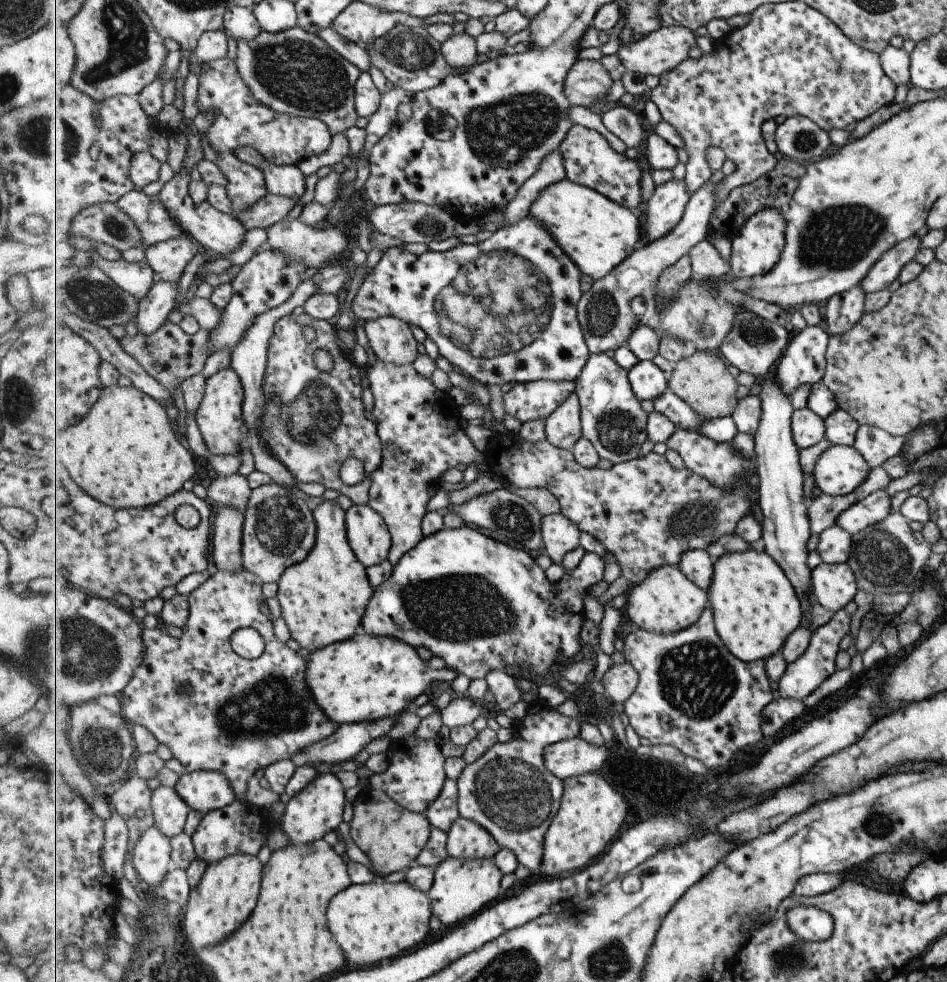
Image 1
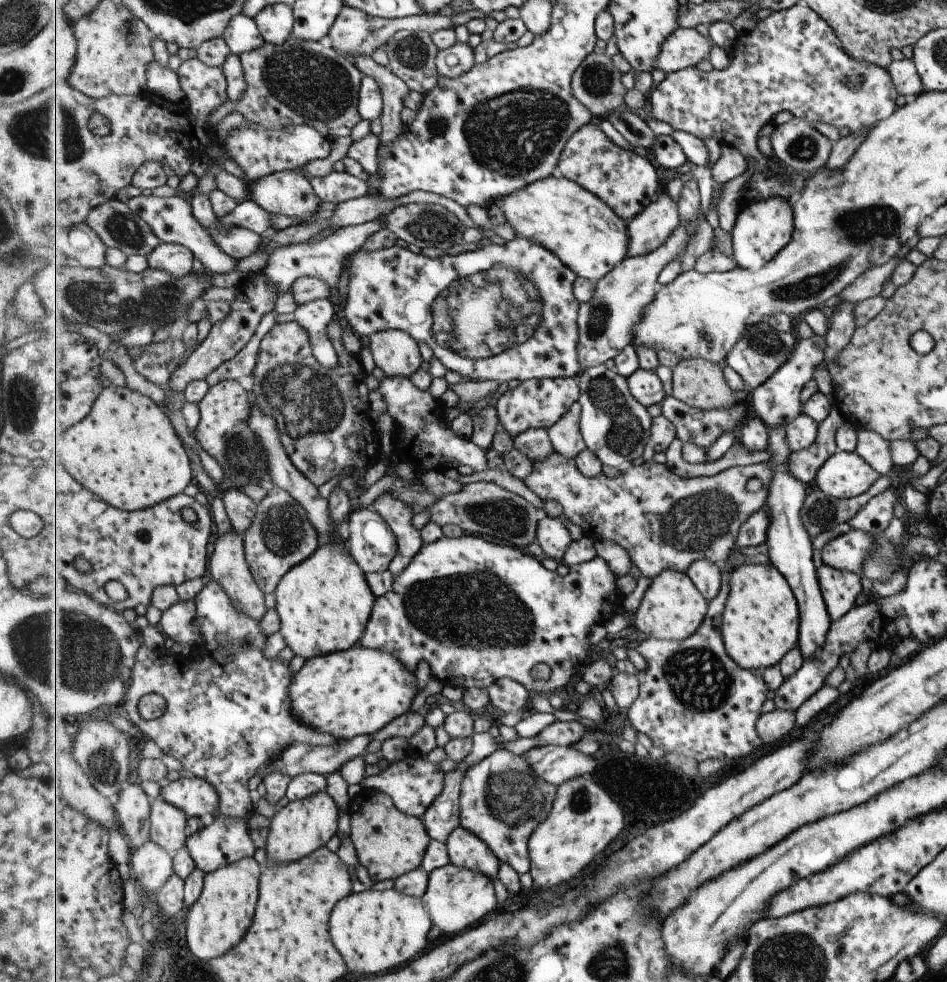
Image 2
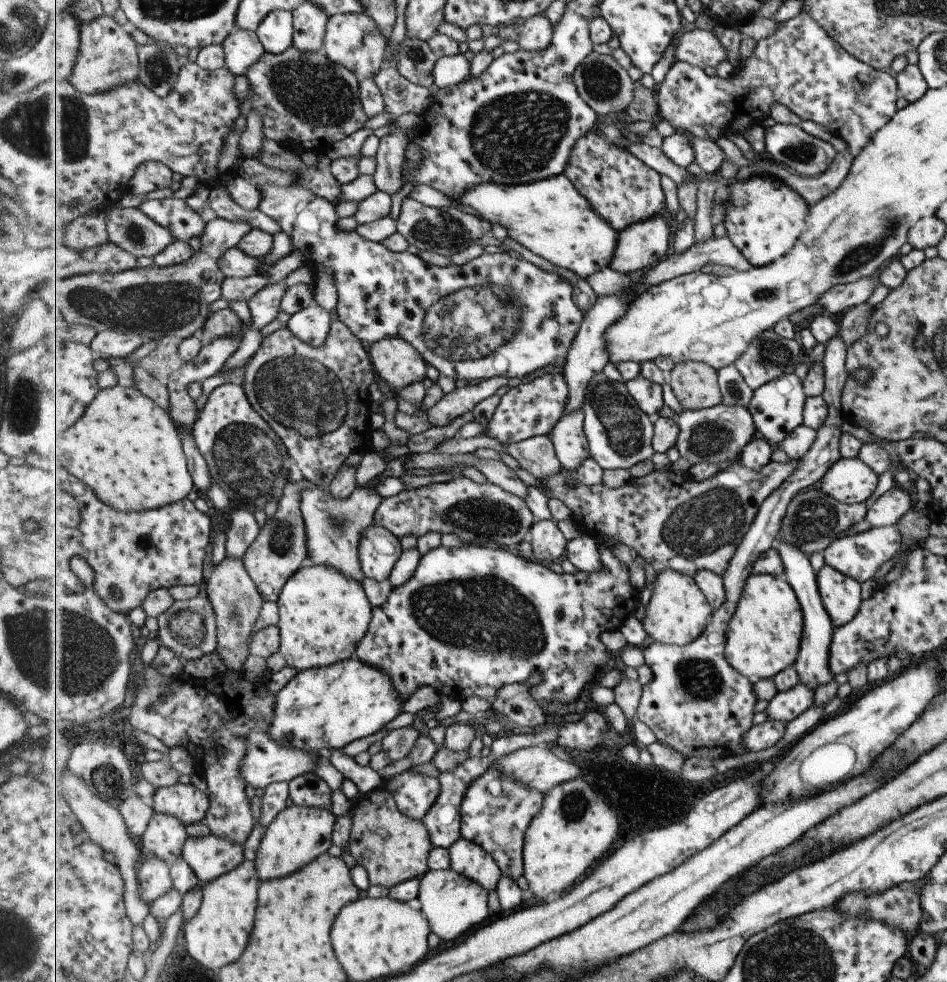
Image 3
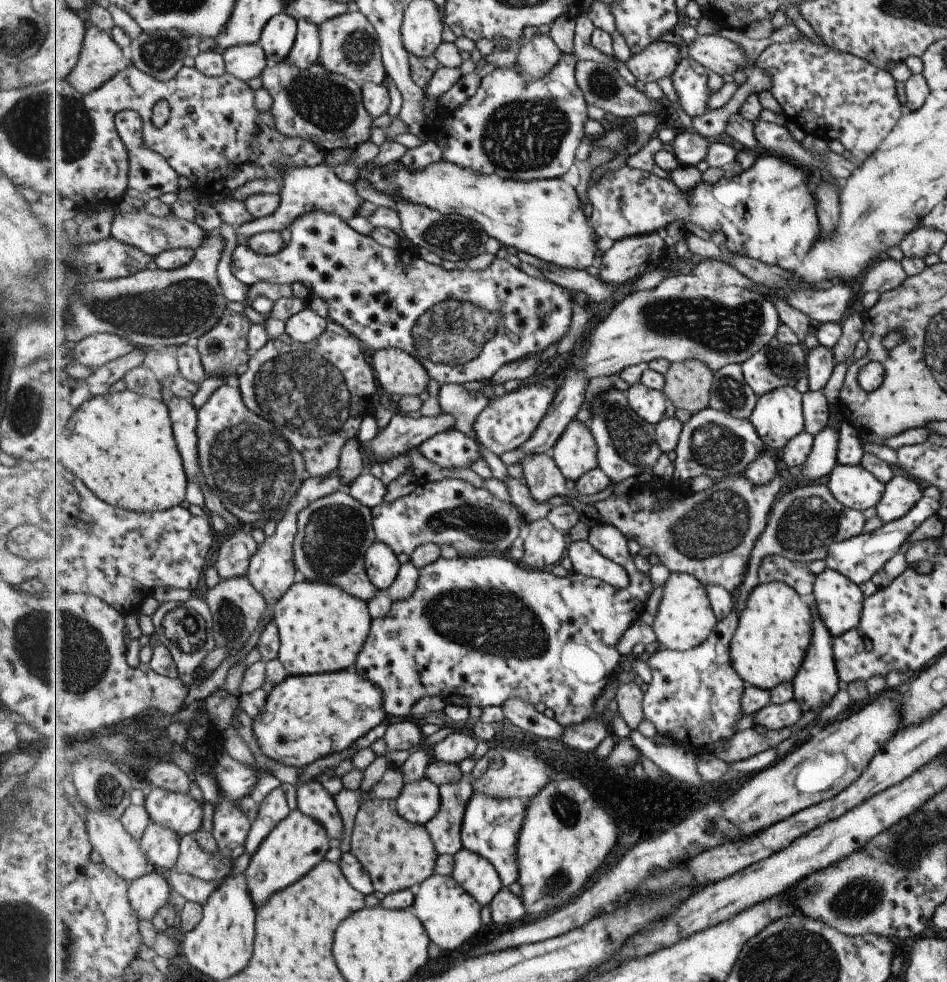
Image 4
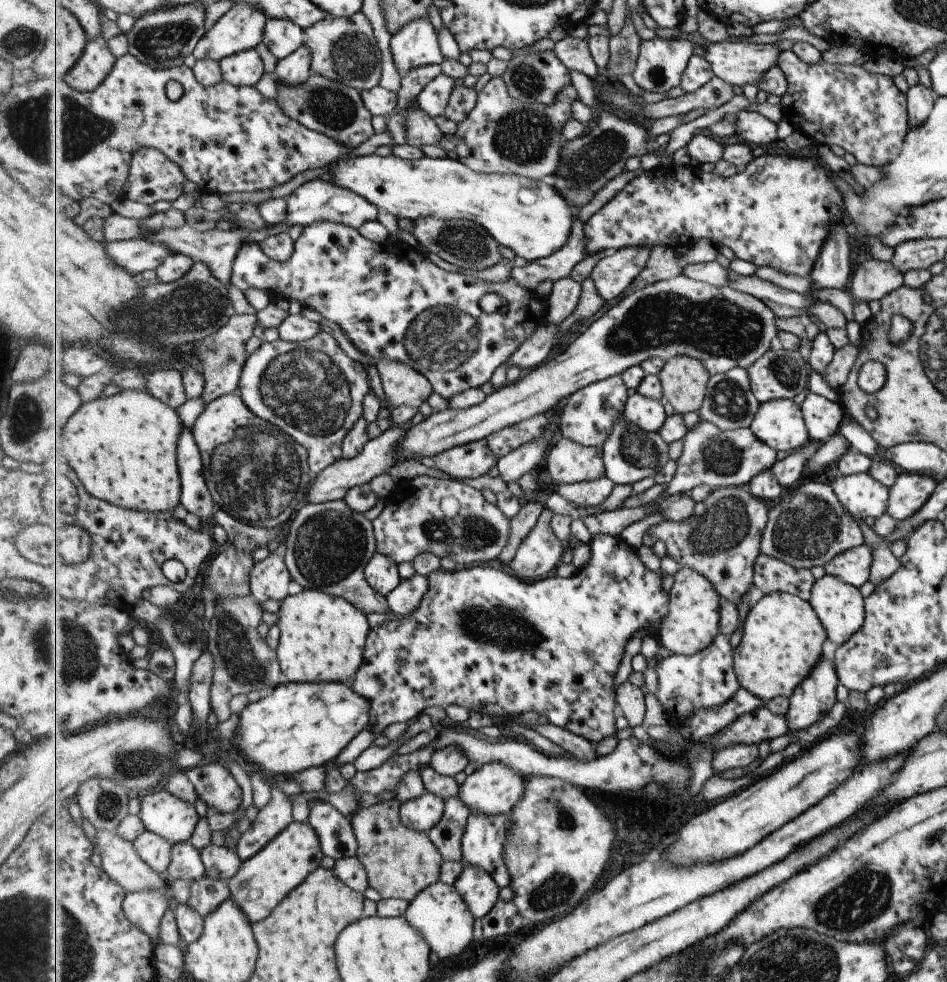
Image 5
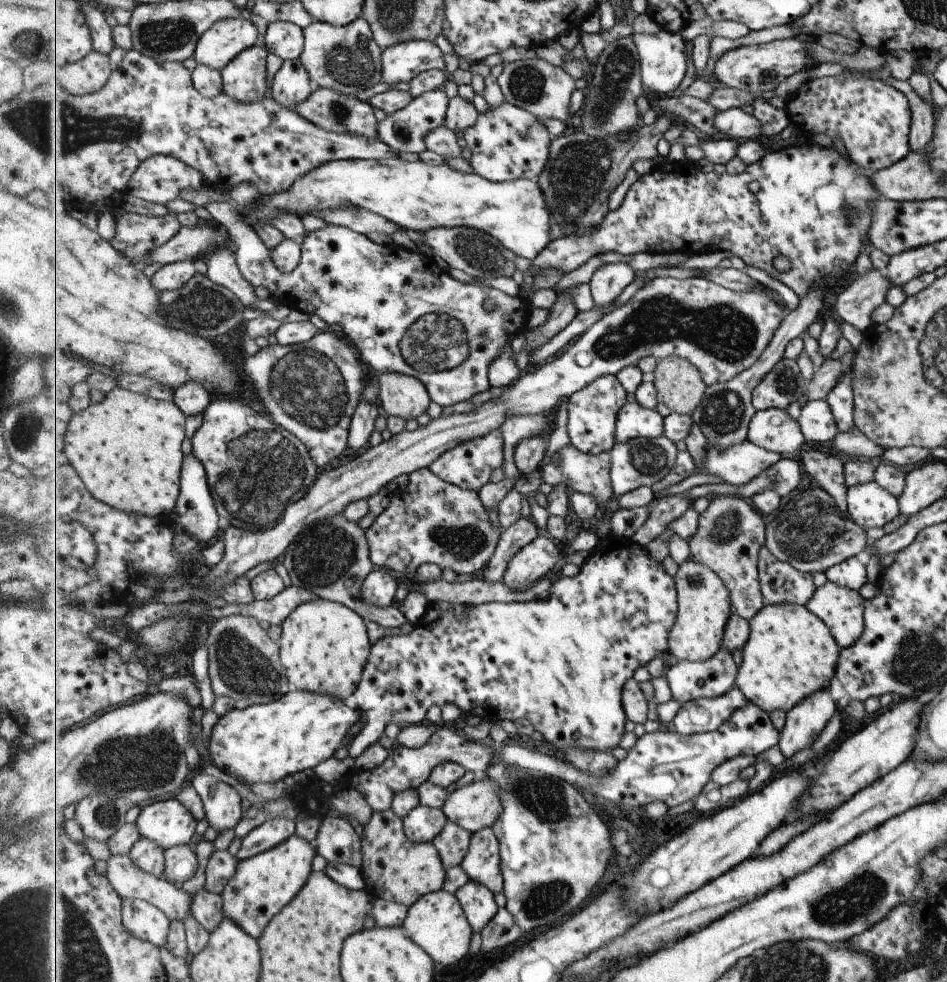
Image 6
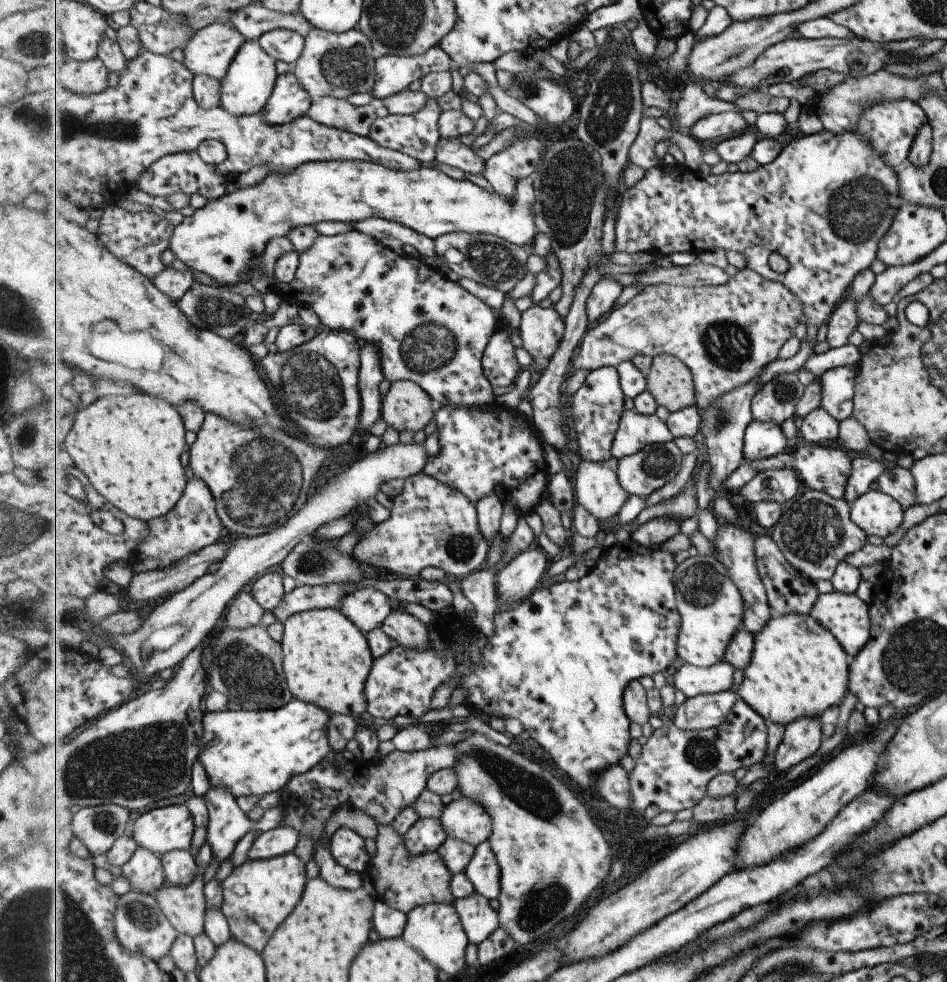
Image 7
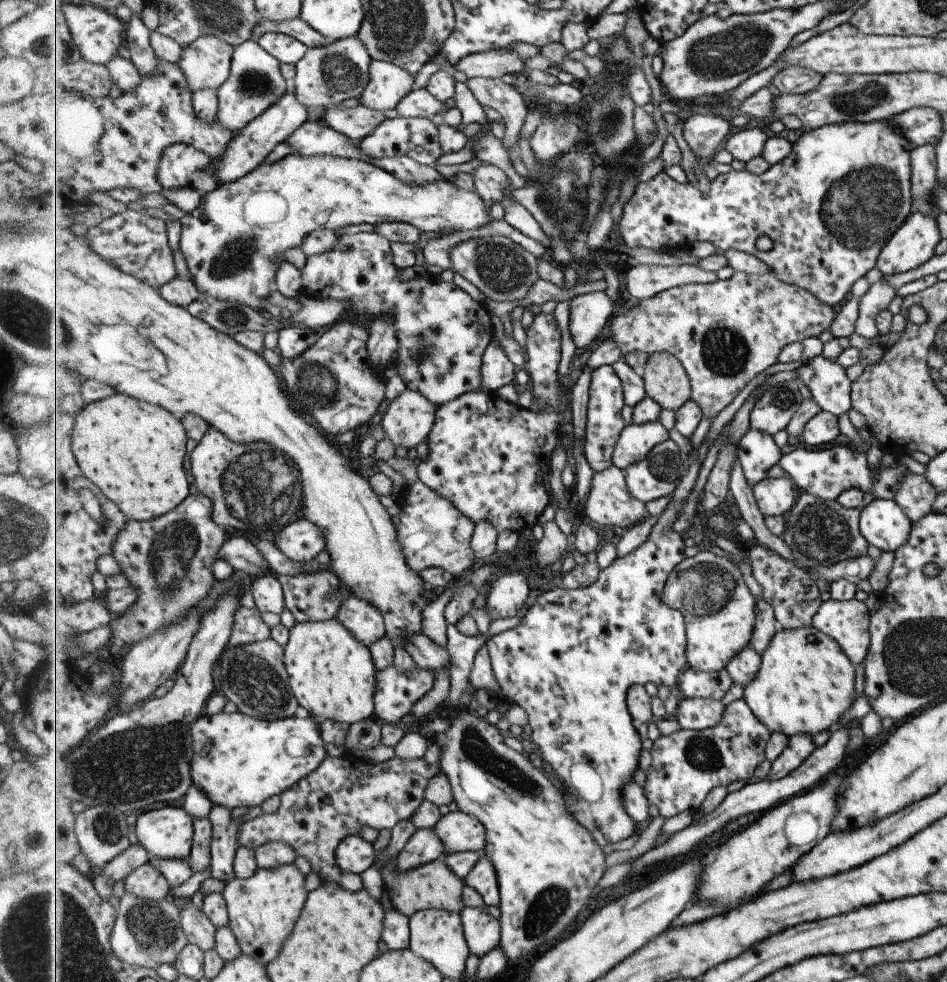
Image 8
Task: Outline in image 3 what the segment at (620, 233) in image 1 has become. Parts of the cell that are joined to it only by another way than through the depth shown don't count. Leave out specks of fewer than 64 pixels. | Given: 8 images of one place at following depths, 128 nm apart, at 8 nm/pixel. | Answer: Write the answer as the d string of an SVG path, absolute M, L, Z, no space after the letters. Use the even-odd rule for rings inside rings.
M565 175L527 184L477 184L465 192L465 196L450 199L473 208L479 212L479 217L491 224L503 226L508 236L531 252L579 274L581 278L589 278L595 272L611 267L620 244L620 232L597 214L588 197Z

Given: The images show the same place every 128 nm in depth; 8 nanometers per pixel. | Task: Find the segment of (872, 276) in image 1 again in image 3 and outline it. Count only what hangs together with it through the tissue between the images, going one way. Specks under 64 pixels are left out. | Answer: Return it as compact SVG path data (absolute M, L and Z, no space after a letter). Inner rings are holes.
M875 277L860 278L853 283L837 284L824 292L813 305L821 308L821 314L833 316L833 314L839 314L853 305L864 303L876 285Z

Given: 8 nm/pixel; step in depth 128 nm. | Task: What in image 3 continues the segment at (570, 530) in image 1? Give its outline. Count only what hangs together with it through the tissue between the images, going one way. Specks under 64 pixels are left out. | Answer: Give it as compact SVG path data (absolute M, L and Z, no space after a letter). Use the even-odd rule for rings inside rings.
M553 518L533 524L528 540L535 560L545 565L563 558L563 554L568 551L569 541Z

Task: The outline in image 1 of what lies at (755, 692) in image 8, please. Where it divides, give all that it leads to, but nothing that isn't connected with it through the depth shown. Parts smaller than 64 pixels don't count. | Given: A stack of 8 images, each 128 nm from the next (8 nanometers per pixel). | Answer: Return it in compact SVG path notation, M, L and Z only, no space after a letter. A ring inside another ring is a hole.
M765 550L721 556L715 561L713 584L708 592L720 637L739 660L749 664L779 654L804 620L800 593L784 568Z

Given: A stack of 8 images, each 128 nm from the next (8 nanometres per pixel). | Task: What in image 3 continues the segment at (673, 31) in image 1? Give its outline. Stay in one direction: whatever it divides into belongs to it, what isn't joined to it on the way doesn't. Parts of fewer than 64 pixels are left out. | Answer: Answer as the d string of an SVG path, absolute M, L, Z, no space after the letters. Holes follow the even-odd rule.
M695 29L680 37L674 54L677 61L689 62L701 68L716 68L727 60L727 50L712 31Z

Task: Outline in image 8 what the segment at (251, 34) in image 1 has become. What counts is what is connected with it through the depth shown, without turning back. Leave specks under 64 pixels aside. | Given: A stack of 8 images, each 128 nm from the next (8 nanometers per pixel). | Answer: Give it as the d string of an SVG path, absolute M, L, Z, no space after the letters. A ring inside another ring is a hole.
M246 41L234 51L232 73L219 89L218 121L230 130L241 132L253 120L263 115L275 105L292 87L291 82L283 78L280 61L266 52L257 41Z

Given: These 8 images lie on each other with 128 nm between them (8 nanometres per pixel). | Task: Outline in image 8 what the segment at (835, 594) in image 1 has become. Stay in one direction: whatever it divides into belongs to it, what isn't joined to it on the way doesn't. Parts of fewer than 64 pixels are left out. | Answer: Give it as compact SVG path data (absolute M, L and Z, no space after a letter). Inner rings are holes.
M852 598L822 602L811 626L835 640L848 654L849 660L860 665L868 653L867 640L871 640L871 634L867 634L867 624L870 624L869 612L864 602Z

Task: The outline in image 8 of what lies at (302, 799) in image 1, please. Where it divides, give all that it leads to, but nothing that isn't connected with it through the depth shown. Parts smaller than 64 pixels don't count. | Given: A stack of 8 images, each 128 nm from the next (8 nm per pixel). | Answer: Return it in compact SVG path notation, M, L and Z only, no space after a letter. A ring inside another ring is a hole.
M291 864L275 869L258 867L250 878L234 878L225 884L223 894L230 917L229 926L244 954L253 956L265 966L280 955L301 919L310 894L305 878L303 872Z

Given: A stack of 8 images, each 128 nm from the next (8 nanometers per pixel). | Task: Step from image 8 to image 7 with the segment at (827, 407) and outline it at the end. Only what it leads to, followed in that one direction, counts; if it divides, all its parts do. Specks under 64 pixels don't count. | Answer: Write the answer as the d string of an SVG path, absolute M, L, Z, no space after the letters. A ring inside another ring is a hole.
M849 366L824 371L820 381L820 408L838 424L852 414L852 395L856 372Z

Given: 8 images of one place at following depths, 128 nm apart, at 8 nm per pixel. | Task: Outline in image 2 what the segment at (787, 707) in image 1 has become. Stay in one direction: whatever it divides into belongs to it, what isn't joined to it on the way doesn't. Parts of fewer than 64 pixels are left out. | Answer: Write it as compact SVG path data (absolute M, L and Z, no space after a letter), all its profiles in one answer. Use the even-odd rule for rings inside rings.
M775 708L768 713L762 714L757 721L756 727L763 744L779 742L795 728L795 712Z

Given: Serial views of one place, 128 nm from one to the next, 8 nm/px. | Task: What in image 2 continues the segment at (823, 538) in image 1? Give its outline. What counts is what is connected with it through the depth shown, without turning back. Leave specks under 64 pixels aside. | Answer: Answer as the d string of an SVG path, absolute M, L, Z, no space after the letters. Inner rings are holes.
M851 529L825 542L820 552L823 565L862 575L863 558L873 554L873 534Z

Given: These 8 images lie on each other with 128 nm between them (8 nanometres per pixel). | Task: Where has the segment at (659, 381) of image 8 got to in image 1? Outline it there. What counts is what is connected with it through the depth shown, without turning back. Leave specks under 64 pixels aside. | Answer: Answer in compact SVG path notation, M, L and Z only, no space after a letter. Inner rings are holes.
M690 351L687 356L676 363L673 376L668 380L668 383L675 394L686 400L695 411L701 414L703 418L707 418L707 420L733 416L737 410L739 404L739 400L737 400L737 380L729 370L727 360L718 352Z

